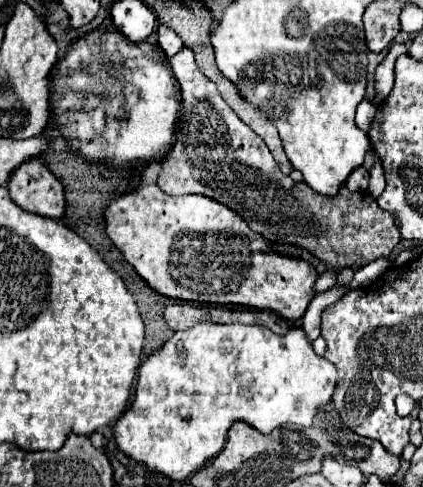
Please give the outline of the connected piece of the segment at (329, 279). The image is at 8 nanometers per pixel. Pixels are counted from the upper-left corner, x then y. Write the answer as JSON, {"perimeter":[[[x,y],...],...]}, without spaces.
{"perimeter":[[[325,271],[325,273],[315,281],[315,295],[321,293],[321,291],[327,291],[329,287],[333,287],[333,285],[335,285],[335,277],[337,277],[337,273]]]}

